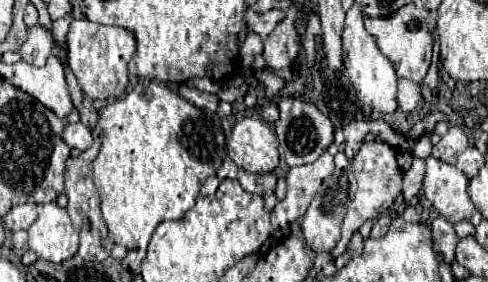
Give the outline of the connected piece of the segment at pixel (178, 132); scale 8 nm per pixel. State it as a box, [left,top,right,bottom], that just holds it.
[92,79,226,251]

